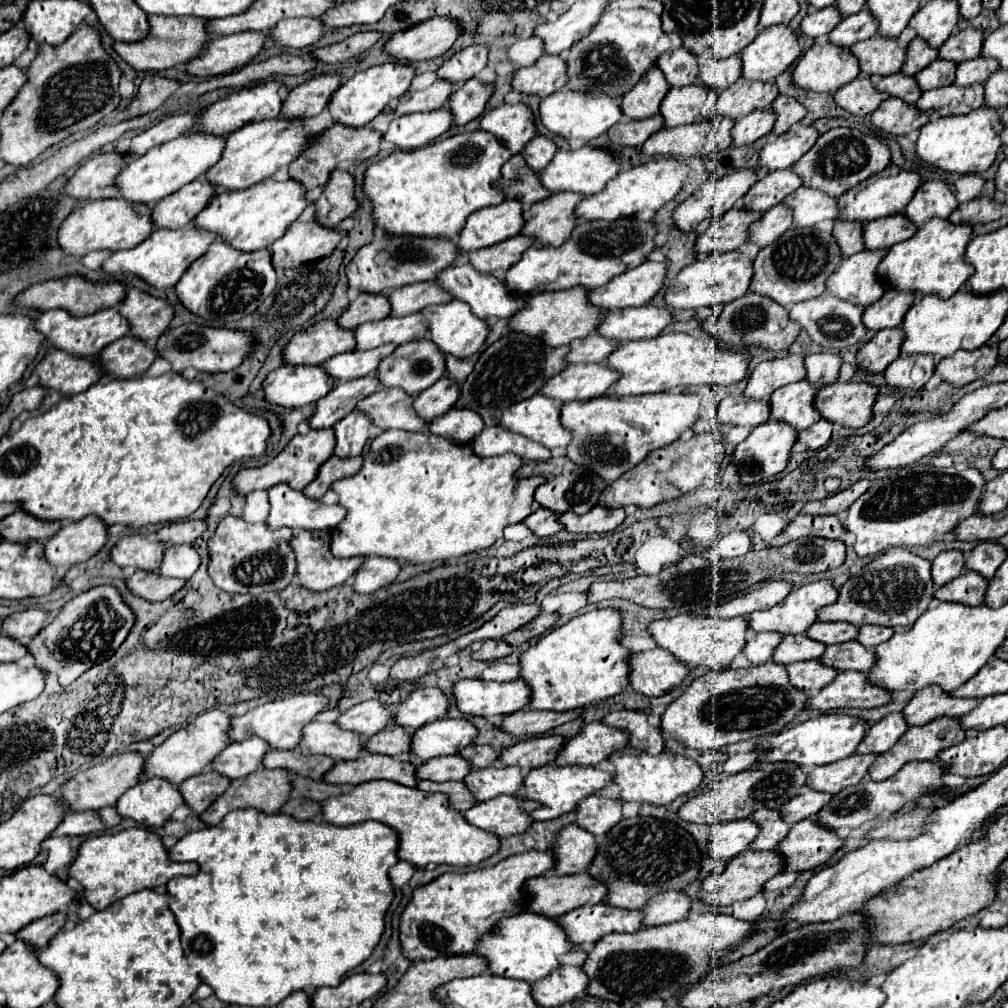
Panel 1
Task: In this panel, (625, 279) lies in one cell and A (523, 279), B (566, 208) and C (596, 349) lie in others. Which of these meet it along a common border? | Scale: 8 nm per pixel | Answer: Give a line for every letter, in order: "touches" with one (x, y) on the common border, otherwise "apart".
A: touches (615, 275)
B: apart
C: apart

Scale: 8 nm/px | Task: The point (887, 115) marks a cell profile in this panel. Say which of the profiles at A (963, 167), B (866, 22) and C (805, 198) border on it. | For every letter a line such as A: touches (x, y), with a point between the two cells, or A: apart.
A: touches (926, 123)
B: apart
C: apart

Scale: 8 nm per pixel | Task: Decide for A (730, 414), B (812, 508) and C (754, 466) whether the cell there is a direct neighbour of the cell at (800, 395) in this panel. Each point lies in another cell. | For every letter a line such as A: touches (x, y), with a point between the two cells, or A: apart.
A: touches (770, 407)
B: apart
C: touches (785, 423)

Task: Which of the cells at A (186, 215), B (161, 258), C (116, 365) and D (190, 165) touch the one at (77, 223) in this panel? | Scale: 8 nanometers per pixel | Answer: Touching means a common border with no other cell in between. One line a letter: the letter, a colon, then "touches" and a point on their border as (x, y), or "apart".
A: touches (151, 216)
B: touches (137, 244)
C: apart
D: touches (133, 202)

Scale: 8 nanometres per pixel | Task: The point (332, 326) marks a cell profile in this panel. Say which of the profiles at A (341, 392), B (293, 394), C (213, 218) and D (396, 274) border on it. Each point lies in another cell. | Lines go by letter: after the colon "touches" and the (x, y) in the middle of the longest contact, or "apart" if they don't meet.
A: apart
B: touches (303, 364)
C: apart
D: apart

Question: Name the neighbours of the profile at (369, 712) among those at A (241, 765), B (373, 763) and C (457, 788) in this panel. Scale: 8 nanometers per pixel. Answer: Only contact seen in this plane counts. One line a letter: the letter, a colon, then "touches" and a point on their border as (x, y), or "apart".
A: apart
B: apart
C: apart

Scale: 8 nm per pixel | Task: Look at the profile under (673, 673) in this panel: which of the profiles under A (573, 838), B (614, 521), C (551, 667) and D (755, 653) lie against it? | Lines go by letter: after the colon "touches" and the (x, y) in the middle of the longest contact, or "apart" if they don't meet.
A: apart
B: apart
C: touches (630, 669)
D: apart

